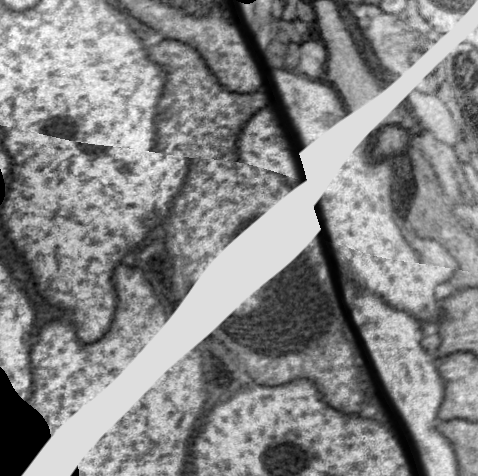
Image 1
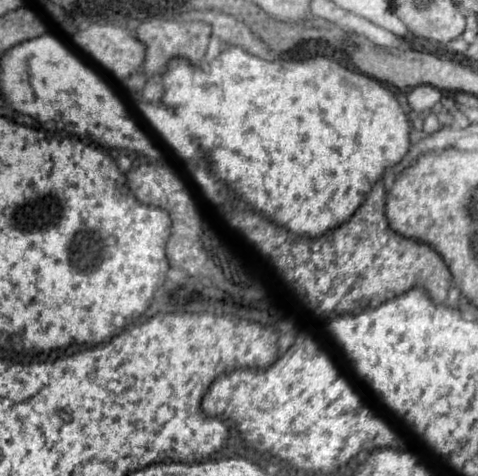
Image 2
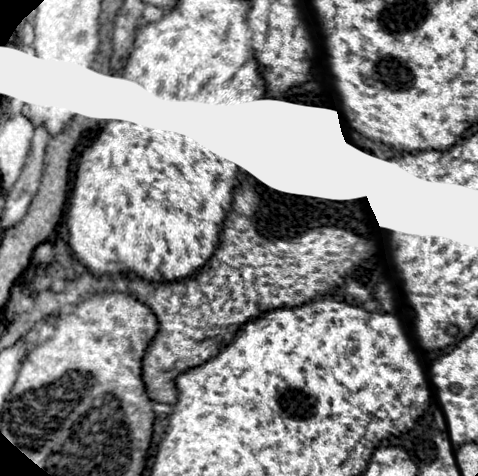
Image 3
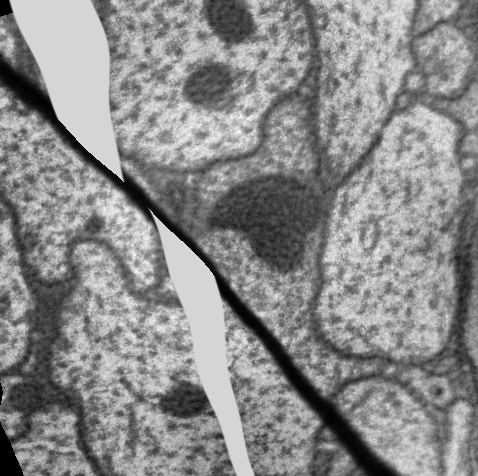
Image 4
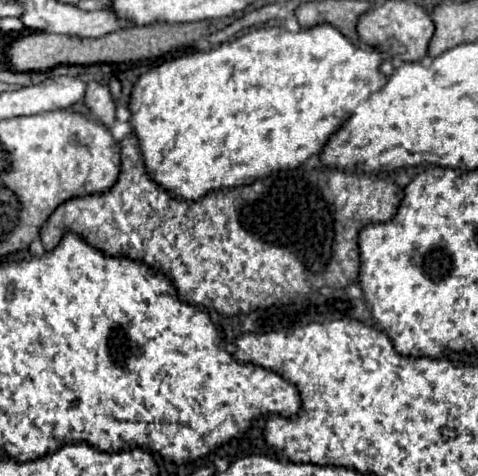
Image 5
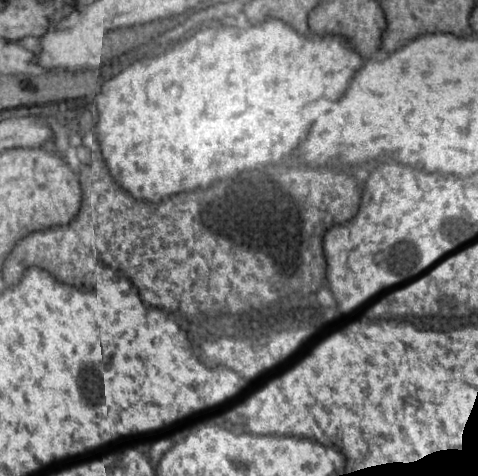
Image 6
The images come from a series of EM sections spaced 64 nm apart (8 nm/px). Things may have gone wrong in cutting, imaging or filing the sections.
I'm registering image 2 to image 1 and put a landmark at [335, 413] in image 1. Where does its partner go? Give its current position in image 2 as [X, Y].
[126, 195]

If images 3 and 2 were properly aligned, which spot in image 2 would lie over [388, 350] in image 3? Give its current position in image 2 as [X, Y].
[299, 390]

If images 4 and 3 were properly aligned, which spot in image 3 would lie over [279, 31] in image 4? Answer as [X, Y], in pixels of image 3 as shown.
[349, 6]

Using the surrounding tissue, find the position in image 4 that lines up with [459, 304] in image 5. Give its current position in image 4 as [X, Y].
[162, 78]

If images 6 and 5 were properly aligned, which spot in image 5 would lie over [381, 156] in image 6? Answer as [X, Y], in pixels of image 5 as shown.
[419, 160]

